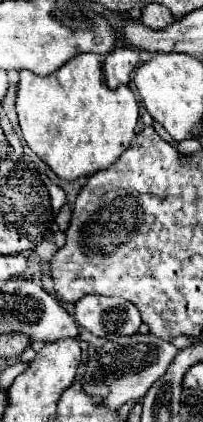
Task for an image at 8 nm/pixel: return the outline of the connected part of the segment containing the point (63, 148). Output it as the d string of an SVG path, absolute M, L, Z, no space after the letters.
M80 53L68 61L62 69L48 77L38 77L30 71L20 71L20 85L16 97L16 111L26 145L60 177L74 181L78 177L90 177L92 173L106 169L114 163L132 143L138 123L138 101L134 91L124 85L108 89L102 77L102 57L94 53Z

